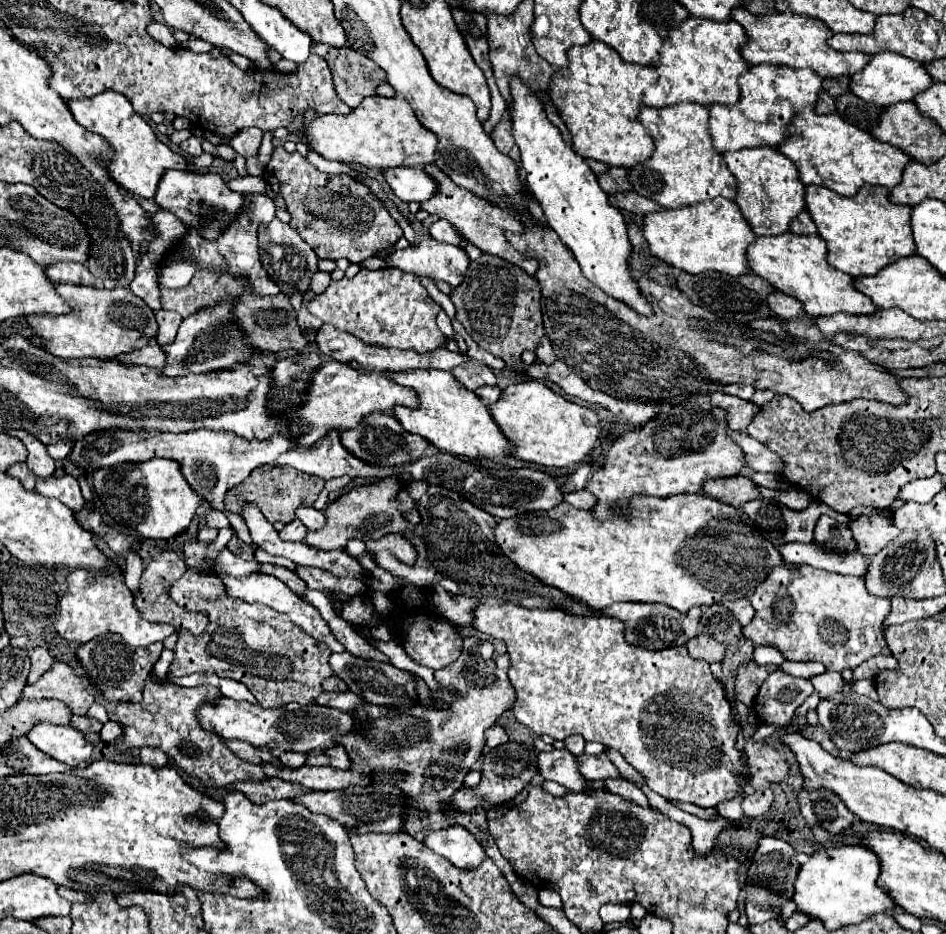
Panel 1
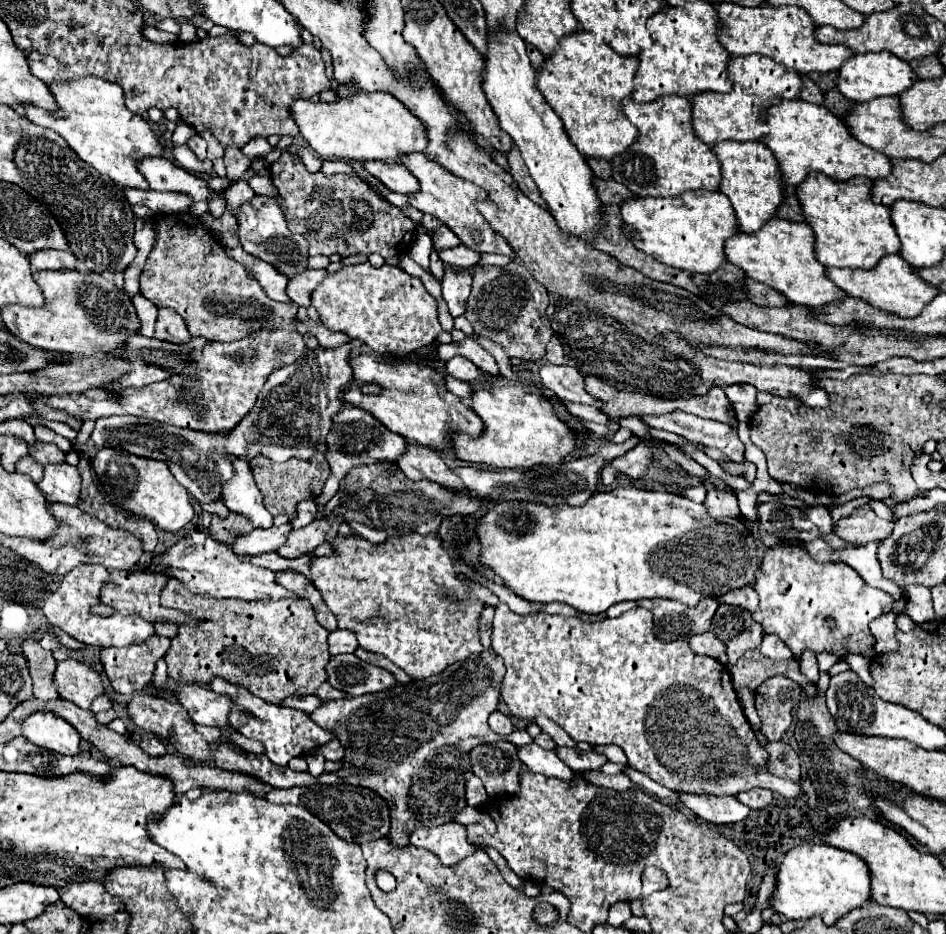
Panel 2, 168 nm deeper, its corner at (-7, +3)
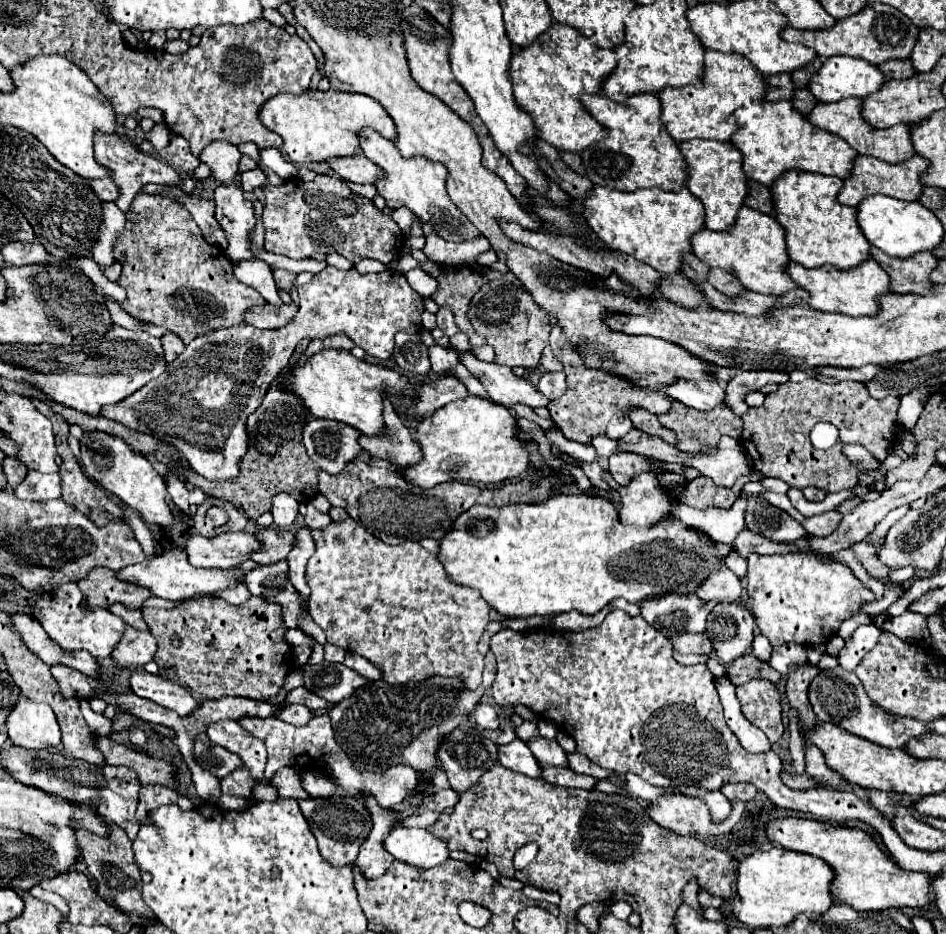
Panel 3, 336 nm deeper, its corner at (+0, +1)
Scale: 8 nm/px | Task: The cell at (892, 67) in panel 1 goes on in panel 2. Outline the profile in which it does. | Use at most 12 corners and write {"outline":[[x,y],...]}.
{"outline":[[891,52],[855,54],[837,88],[855,102],[899,96],[917,82]]}

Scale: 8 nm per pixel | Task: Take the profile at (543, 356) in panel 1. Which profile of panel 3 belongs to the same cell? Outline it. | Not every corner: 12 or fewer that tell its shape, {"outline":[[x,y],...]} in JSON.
{"outline":[[550,348],[542,352],[542,364],[546,370],[562,370],[562,362]]}

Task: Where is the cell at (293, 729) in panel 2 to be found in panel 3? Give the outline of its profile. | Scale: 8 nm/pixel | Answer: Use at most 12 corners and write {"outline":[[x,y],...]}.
{"outline":[[328,714],[302,728],[274,716],[240,718],[282,766],[326,772],[334,798],[404,802],[418,774],[406,764],[356,770]]}

